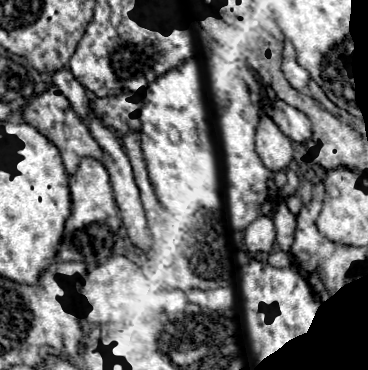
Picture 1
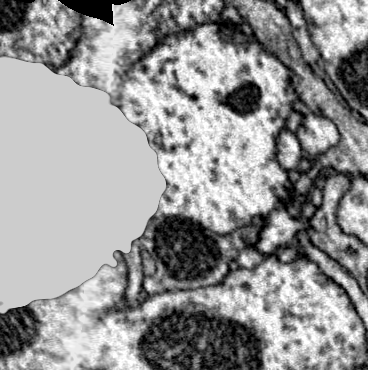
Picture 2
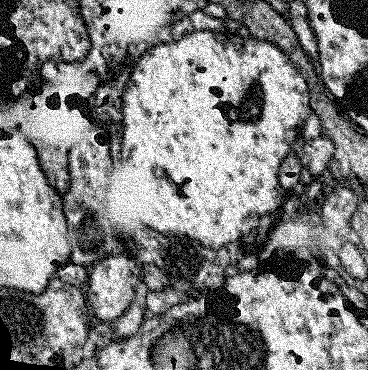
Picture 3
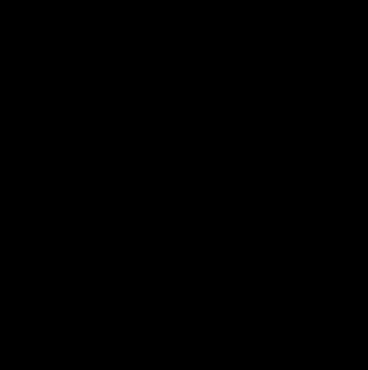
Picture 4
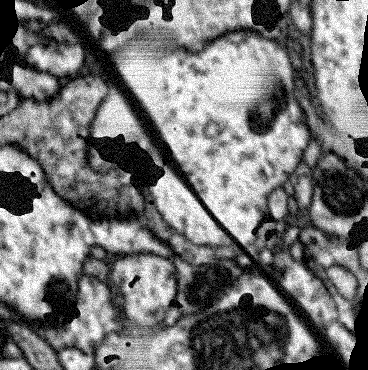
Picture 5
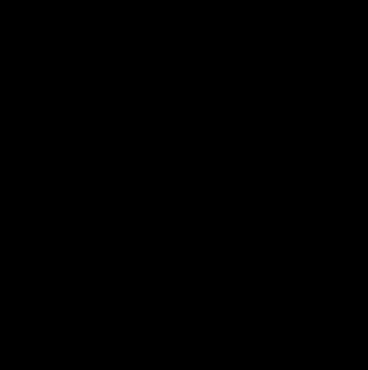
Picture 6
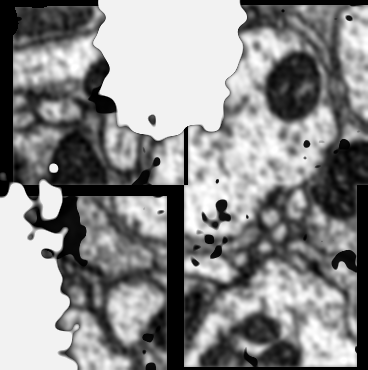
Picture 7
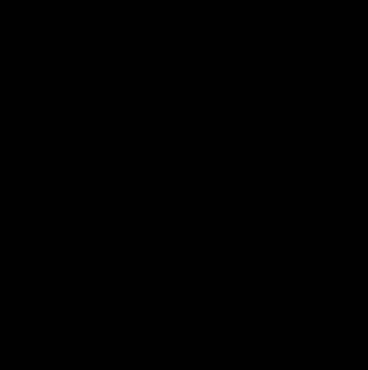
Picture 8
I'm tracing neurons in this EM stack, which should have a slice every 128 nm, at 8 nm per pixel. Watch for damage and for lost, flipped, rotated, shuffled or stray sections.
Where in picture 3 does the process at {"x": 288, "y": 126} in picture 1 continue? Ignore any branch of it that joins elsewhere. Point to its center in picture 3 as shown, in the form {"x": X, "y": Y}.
{"x": 316, "y": 157}

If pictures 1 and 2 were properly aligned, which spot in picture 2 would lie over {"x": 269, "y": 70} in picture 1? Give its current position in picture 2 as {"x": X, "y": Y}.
{"x": 288, "y": 66}

